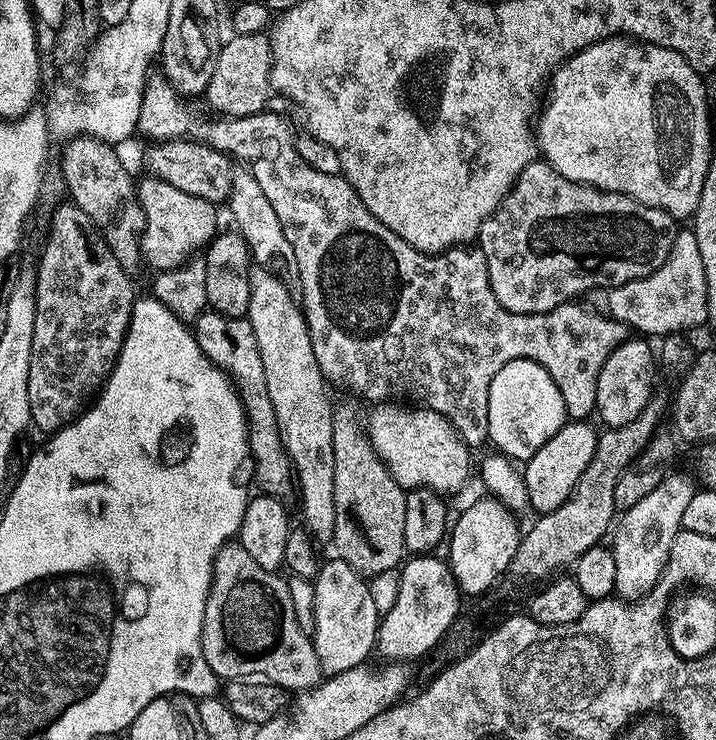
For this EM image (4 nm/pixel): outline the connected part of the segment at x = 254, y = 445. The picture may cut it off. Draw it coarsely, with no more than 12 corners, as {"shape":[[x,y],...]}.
{"shape":[[206,310],[194,335],[226,373],[247,425],[257,489],[286,497],[282,455],[254,326]]}

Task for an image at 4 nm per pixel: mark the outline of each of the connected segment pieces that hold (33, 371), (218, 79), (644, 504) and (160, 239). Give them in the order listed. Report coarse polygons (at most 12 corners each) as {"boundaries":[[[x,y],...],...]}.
{"boundaries":[[[73,204],[36,269],[31,423],[104,388],[132,278]],[[259,35],[225,39],[204,96],[232,118],[269,95]],[[665,475],[611,533],[615,595],[637,602],[668,567],[694,484]],[[138,184],[143,263],[185,267],[217,235],[217,205]]]}

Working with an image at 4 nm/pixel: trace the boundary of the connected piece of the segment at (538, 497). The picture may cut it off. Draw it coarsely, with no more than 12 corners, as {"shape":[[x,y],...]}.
{"shape":[[565,422],[523,465],[528,508],[553,512],[594,458],[597,429]]}

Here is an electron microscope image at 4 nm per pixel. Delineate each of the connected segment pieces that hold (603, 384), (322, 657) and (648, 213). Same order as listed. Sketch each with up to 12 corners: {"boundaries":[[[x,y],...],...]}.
{"boundaries":[[[647,339],[617,343],[598,374],[595,415],[634,422],[658,377]],[[344,560],[316,575],[314,654],[336,676],[365,663],[382,614]],[[537,158],[481,226],[511,312],[648,276],[670,213]]]}

